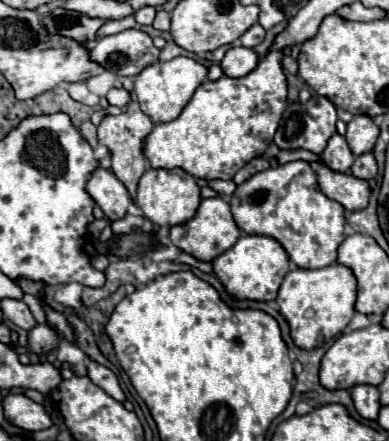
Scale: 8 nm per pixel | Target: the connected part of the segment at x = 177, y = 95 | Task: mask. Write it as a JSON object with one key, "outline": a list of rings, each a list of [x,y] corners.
{"outline":[[[175,57],[171,61],[157,61],[149,65],[149,69],[143,69],[135,77],[135,93],[141,105],[141,111],[153,123],[173,121],[183,111],[183,107],[189,103],[195,89],[205,81],[205,77],[207,77],[207,67],[189,57]]]}

